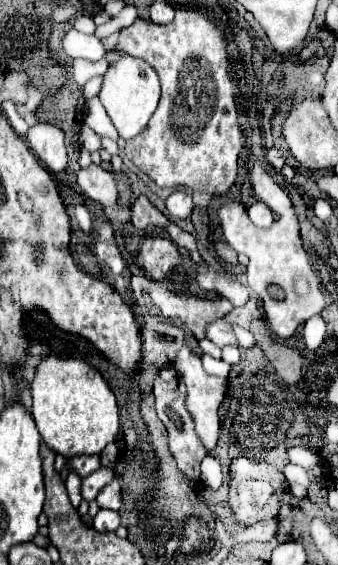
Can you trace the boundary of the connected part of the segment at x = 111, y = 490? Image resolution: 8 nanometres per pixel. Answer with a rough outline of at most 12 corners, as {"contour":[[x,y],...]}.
{"contour":[[114,478],[96,498],[100,508],[120,510],[120,484]]}

